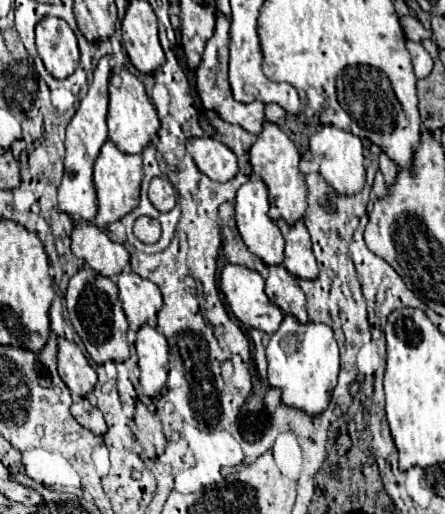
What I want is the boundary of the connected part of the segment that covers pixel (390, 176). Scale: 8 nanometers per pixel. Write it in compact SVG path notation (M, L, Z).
M384 152L380 154L380 172L384 174L384 180L388 186L392 186L396 182L398 168L396 168L396 164L392 164L392 160L388 160L388 156Z

